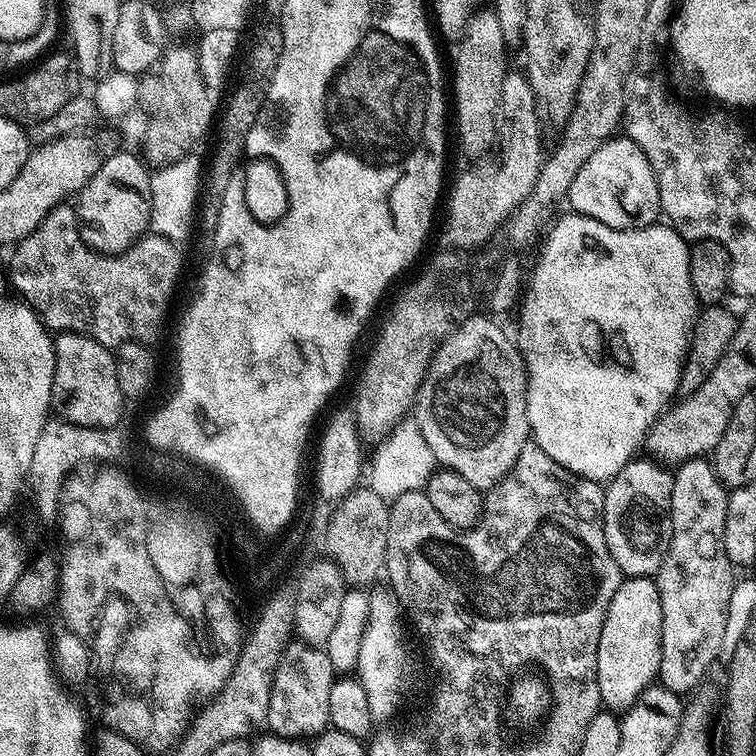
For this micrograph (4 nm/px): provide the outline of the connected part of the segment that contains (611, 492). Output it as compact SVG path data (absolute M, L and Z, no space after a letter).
M634 458L618 474L607 481L604 488L604 533L606 546L610 546L610 554L614 562L618 562L621 573L625 577L651 576L655 577L656 571L668 553L672 527L670 526L670 494L672 493L673 473L663 463L655 459L640 460Z

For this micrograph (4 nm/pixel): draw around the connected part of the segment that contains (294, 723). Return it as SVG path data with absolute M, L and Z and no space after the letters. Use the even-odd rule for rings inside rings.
M299 638L287 643L273 676L267 731L293 738L319 736L330 724L330 686L337 678L338 673L323 647L306 644Z

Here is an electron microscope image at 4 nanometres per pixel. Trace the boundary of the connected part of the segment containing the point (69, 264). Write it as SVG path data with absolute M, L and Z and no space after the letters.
M65 202L59 204L54 210L50 210L46 214L46 218L42 218L40 225L29 236L16 241L14 247L11 249L11 252L13 251L12 257L8 260L8 276L12 279L13 286L20 291L19 299L27 302L53 333L77 332L83 336L92 336L99 344L105 344L105 346L114 350L120 344L125 344L127 340L148 342L151 341L151 336L159 334L160 327L164 324L164 315L168 312L168 303L171 302L172 295L176 292L176 279L180 276L180 252L176 248L179 247L173 241L167 240L165 236L145 234L136 243L129 246L125 252L117 252L115 254L110 252L96 252L80 236L80 219L76 217L75 207L71 203Z

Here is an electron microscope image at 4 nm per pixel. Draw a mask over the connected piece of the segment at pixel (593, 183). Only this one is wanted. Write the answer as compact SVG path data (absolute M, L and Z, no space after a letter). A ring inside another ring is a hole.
M626 134L613 135L574 174L566 201L573 213L589 216L611 228L634 230L645 228L661 219L658 182L646 154Z

